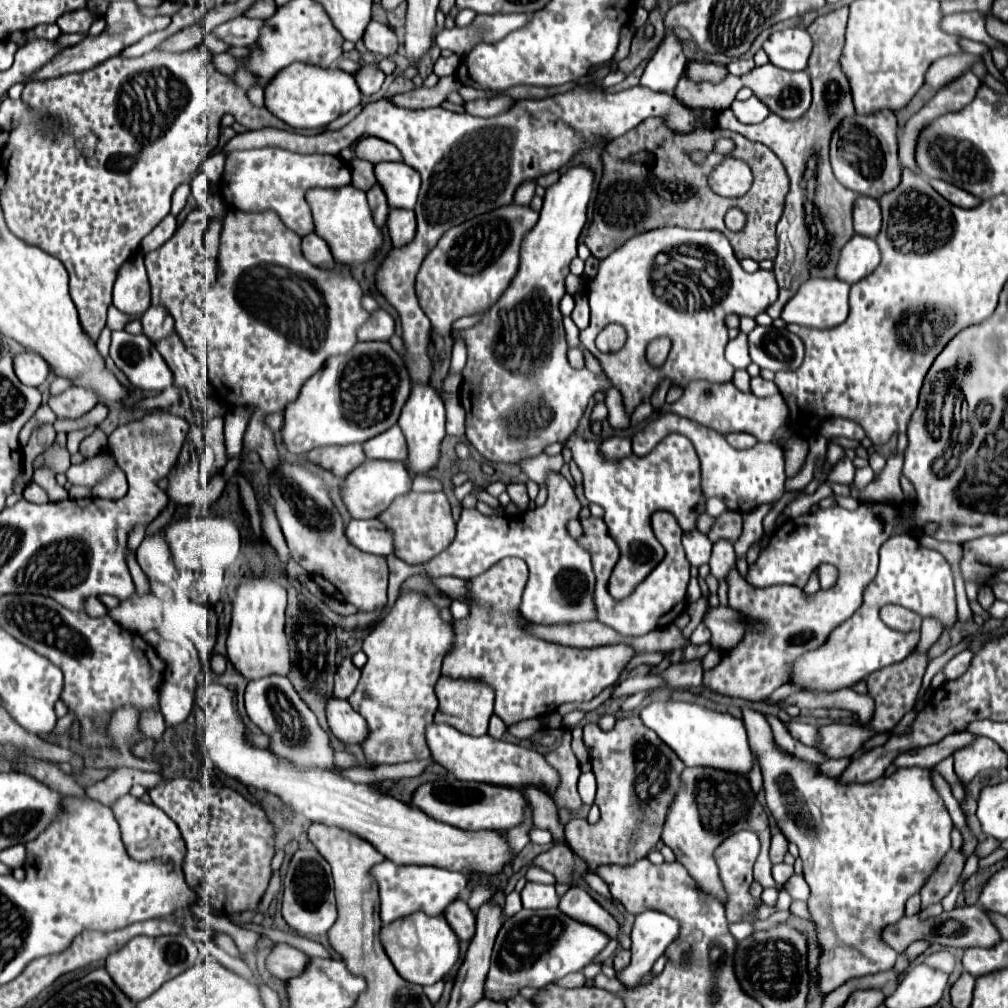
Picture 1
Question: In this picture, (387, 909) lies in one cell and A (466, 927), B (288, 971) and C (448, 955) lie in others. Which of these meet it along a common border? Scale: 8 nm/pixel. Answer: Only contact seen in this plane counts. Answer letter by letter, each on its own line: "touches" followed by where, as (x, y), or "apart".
A: touches (451, 903)
B: apart
C: touches (412, 913)

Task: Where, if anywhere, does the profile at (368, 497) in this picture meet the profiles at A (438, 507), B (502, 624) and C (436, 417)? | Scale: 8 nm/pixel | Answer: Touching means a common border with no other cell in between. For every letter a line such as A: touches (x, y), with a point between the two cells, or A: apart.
A: touches (392, 501)
B: apart
C: touches (407, 469)

